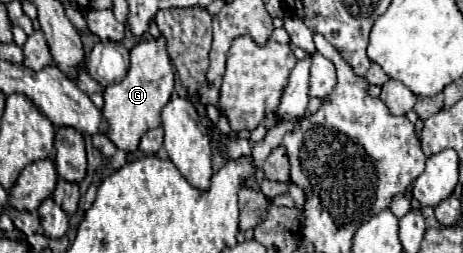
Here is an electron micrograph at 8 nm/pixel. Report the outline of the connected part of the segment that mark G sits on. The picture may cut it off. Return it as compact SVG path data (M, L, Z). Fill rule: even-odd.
M163 36L159 38L143 38L131 48L131 66L127 76L105 88L103 98L103 116L109 122L109 140L125 150L133 152L137 150L139 138L149 130L161 126L161 110L169 102L169 96L175 86L175 72L173 72L173 60L167 52L167 40Z

